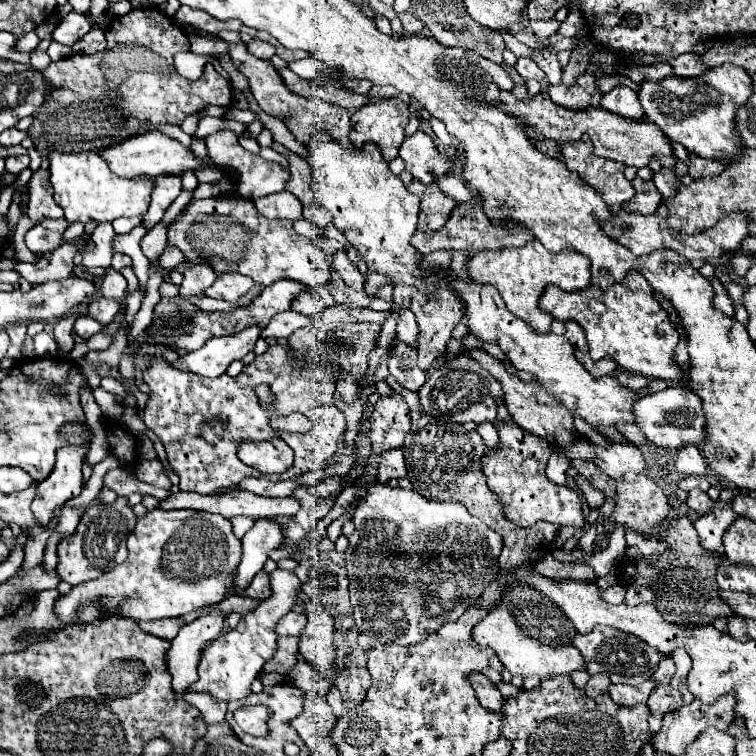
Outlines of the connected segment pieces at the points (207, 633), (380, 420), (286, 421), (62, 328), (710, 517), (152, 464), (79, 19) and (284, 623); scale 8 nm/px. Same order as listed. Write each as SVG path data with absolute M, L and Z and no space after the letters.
M205 614L199 620L185 624L173 638L167 652L167 666L173 676L175 698L183 698L185 692L199 680L197 664L201 650L221 634L225 614Z
M399 394L379 398L371 414L371 442L373 456L381 452L401 448L405 434L409 432L409 406Z
M295 412L291 416L277 416L271 414L271 426L277 430L287 430L287 432L307 432L311 428L311 422L307 420L307 416Z
M73 314L71 318L65 318L65 320L59 320L53 328L53 336L59 344L59 352L69 352L73 348L73 336L71 336L71 330L73 330L73 322L75 322L77 314Z
M715 506L711 512L699 516L695 522L695 530L699 534L699 540L709 550L721 548L721 538L725 530L737 520L737 514L731 510L731 506Z
M139 460L135 466L135 476L141 482L147 482L159 488L171 488L171 480L163 472L163 466L159 460Z
M71 12L53 30L53 40L67 44L67 46L73 46L77 40L81 40L91 30L91 26L93 24L91 24L91 18L87 14Z
M289 612L287 616L283 616L277 626L275 632L279 636L299 636L305 628L305 614L297 614L297 612Z

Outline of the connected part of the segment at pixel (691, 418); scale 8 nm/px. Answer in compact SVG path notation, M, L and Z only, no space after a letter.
M673 386L663 392L655 394L645 394L643 398L637 398L633 402L633 416L635 424L641 428L643 436L659 446L659 448L683 448L687 444L701 444L703 442L703 426L705 426L705 416L701 408L701 400L695 392L691 392L685 386Z

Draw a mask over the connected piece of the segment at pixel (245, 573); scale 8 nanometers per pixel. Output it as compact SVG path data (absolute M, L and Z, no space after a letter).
M259 518L253 528L243 536L243 560L235 576L235 588L231 594L245 590L257 572L263 570L269 552L283 544L283 528L271 518Z

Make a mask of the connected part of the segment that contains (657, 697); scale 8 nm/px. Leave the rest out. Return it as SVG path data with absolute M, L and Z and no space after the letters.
M657 684L657 686L655 686L655 690L651 692L649 702L647 702L649 712L651 712L651 714L649 714L651 738L653 738L653 734L659 732L663 716L665 716L667 712L671 712L671 710L677 710L681 704L683 704L683 696L681 696L679 690L675 690L675 688L669 686L669 684L667 684L667 686L665 686L665 684Z

